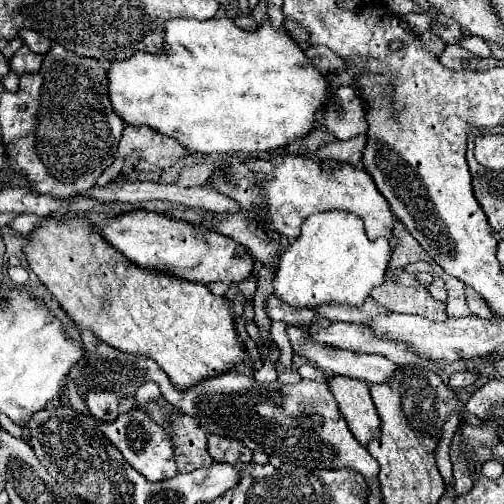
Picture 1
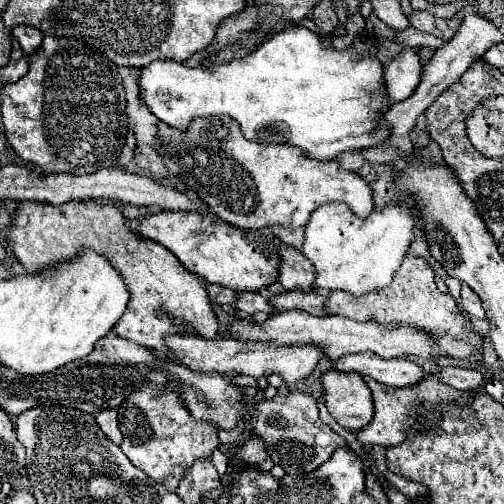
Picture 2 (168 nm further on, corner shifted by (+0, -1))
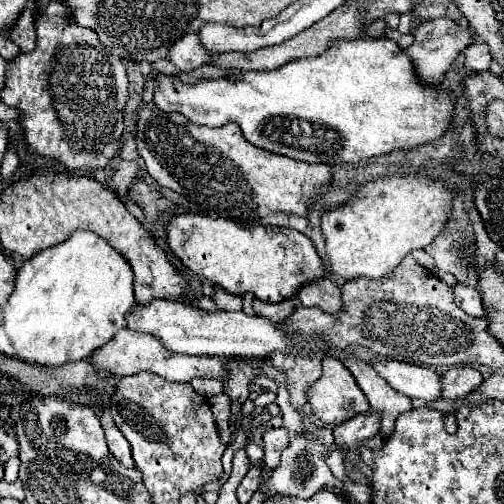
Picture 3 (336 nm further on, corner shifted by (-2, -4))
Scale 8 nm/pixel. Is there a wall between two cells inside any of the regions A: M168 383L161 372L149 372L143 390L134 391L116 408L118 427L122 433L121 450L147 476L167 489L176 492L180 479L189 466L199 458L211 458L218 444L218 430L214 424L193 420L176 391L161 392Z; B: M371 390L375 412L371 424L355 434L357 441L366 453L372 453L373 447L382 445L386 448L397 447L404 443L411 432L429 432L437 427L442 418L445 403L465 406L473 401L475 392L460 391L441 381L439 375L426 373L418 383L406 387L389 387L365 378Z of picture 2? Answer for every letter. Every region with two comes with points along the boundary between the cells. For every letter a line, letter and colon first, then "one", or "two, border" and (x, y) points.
A: one
B: one

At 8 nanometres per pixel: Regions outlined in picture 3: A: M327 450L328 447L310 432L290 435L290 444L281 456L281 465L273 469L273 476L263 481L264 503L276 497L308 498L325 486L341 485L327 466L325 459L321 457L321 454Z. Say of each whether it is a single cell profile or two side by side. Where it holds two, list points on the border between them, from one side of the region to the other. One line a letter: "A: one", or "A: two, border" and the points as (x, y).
A: one

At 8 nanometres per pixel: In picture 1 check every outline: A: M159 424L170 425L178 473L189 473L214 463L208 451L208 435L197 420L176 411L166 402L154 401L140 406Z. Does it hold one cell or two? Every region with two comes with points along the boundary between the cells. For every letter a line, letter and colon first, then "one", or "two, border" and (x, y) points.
A: one

